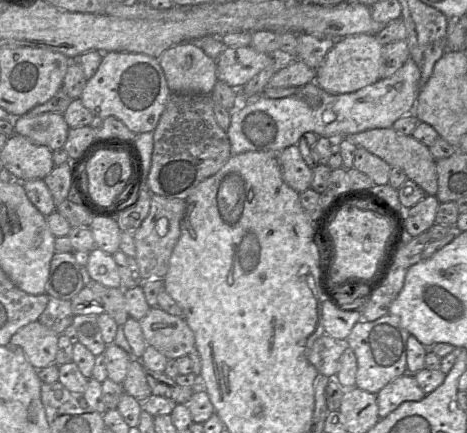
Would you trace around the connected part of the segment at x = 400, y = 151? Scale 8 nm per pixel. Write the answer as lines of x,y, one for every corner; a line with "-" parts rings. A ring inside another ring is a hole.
390,127
370,129
346,135
344,138
357,147
362,147
378,156
391,167
401,168
407,178
419,185
427,195
436,195
438,190
436,160
431,155
429,147
416,140
412,135
403,135

